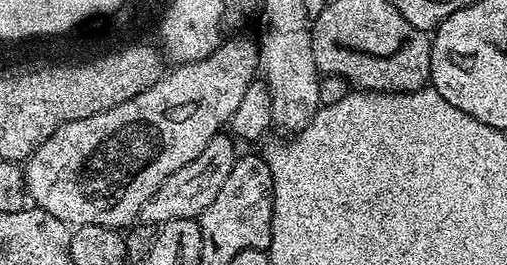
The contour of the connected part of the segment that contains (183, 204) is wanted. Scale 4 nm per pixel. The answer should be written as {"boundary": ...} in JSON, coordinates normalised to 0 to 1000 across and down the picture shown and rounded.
{"boundary":[[[444,502],[418,517],[416,536],[367,630],[353,634],[314,698],[306,736],[298,736],[276,789],[272,830],[280,845],[312,853],[345,826],[391,823],[400,792],[416,774],[420,751],[440,706],[448,657],[471,589],[462,521]]]}

